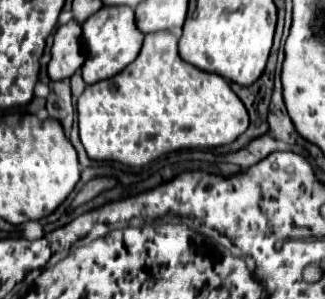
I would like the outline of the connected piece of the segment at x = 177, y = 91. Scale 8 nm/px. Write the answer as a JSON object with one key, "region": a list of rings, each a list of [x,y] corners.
{"region":[[[149,33],[139,57],[121,73],[101,83],[87,85],[77,101],[79,137],[93,161],[119,161],[127,167],[143,167],[157,157],[177,149],[221,147],[233,143],[249,127],[249,115],[241,99],[229,83],[215,73],[205,73],[185,63],[177,53],[177,37],[173,33]]]}

